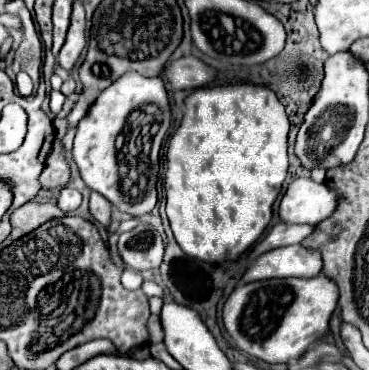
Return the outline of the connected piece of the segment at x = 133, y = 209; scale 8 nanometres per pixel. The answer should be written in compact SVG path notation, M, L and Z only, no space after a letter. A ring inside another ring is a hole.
M129 72L115 80L99 98L93 102L89 112L77 124L77 134L73 142L73 160L79 166L79 172L85 184L103 194L115 208L129 212L131 216L149 214L157 204L157 172L159 172L159 150L165 134L171 128L171 106L167 88L161 76L147 78L139 72Z

